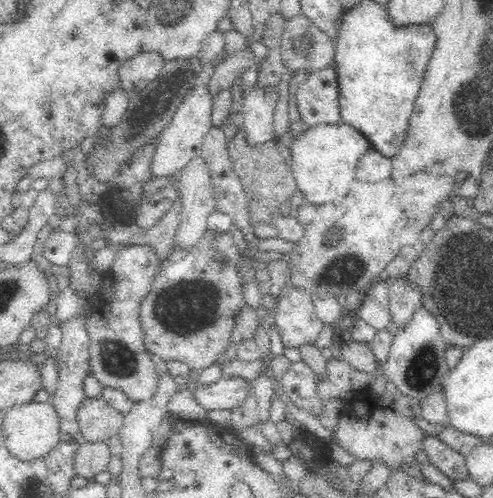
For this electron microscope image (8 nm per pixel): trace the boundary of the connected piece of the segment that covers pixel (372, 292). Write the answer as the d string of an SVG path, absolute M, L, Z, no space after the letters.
M378 282L376 286L372 286L364 292L362 304L356 310L356 314L374 328L384 329L388 324L392 324L389 300L387 282Z

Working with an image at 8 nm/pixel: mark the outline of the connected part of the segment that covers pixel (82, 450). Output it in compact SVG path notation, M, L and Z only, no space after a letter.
M84 441L76 452L77 475L88 480L97 474L108 471L108 465L113 459L112 452L106 441Z

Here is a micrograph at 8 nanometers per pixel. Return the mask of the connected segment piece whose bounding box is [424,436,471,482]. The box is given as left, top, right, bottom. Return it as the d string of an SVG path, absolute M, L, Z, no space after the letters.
M438 437L426 438L424 442L431 464L444 473L452 482L471 480L467 470L467 455L448 446Z

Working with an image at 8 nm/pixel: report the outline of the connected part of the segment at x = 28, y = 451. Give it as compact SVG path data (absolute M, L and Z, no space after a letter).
M32 401L13 406L6 413L3 422L2 443L8 446L15 456L22 460L46 456L56 444L59 437L60 419L52 402Z

